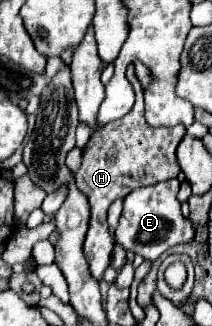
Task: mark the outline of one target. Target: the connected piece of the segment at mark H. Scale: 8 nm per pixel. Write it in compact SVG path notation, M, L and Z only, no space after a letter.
M133 65L127 67L127 77L129 83L135 89L135 107L121 119L107 123L101 131L97 131L83 153L83 163L79 171L75 173L75 183L81 189L81 193L89 199L91 205L91 219L89 219L89 229L85 235L83 243L83 253L89 263L91 275L99 281L105 273L105 269L111 263L111 251L113 251L113 239L107 229L107 211L109 205L119 199L129 195L133 189L143 187L143 185L153 185L159 181L167 181L179 175L179 163L177 163L177 145L185 137L185 127L151 127L145 123L143 115L143 89L135 77Z

